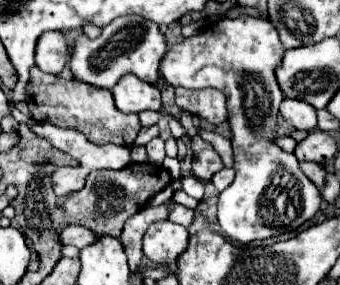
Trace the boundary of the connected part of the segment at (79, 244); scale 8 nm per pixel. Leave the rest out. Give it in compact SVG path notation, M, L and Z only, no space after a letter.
M68 224L60 230L60 242L62 244L72 244L76 248L84 248L86 244L90 244L90 240L94 240L94 232L88 228Z

